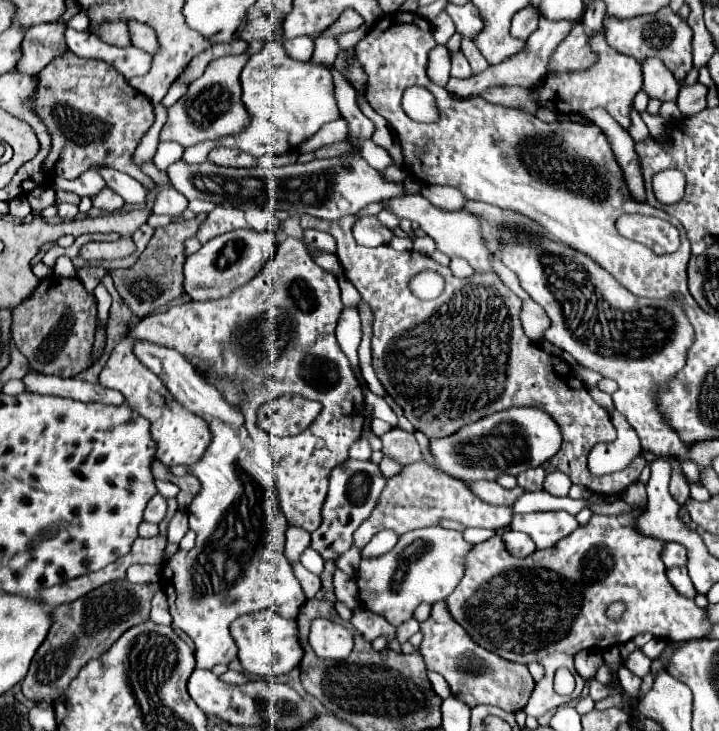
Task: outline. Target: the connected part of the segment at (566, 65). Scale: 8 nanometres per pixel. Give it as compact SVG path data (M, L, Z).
M576 23L574 29L568 33L568 37L558 45L554 55L550 55L547 72L584 71L592 67L596 61L598 61L598 55L594 55L590 47L584 25Z

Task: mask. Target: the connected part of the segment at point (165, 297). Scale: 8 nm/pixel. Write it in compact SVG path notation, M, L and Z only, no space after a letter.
M198 215L190 221L180 221L180 223L170 223L168 227L158 227L154 237L150 239L148 247L134 263L134 267L110 271L120 297L126 301L126 305L138 319L158 311L158 307L168 305L170 301L178 299L184 293L184 275L182 275L184 241L188 237L196 235L200 221L202 221L202 217Z

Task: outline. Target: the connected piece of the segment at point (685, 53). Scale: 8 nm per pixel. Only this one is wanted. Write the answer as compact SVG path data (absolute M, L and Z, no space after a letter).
M662 7L652 15L640 15L624 21L606 17L604 27L606 27L606 41L610 43L610 47L614 47L624 55L632 55L640 63L646 61L648 57L658 57L678 81L684 81L688 71L694 67L692 65L692 29L670 7Z

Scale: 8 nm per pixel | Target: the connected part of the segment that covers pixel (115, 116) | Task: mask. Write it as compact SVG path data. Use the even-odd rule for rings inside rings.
M74 53L56 57L40 71L36 107L52 133L52 153L44 163L50 175L76 179L92 167L110 167L140 179L148 191L154 189L150 179L132 163L140 139L154 123L154 105L132 89L110 63L82 59Z

